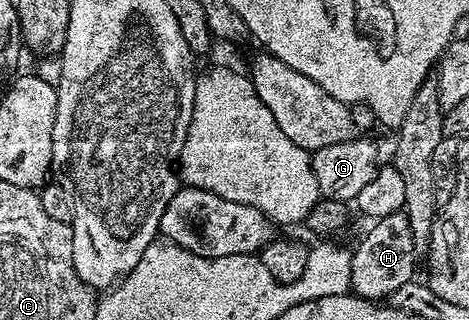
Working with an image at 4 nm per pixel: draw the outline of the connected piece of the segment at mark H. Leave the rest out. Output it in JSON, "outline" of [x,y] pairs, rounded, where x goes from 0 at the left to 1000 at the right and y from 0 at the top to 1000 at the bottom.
{"outline":[[[859,659],[825,672],[789,703],[795,706],[789,709],[787,731],[763,759],[761,778],[751,781],[744,897],[759,925],[812,947],[829,934],[821,928],[851,913],[878,872],[889,828],[881,819],[885,794],[876,747],[876,697]]]}

